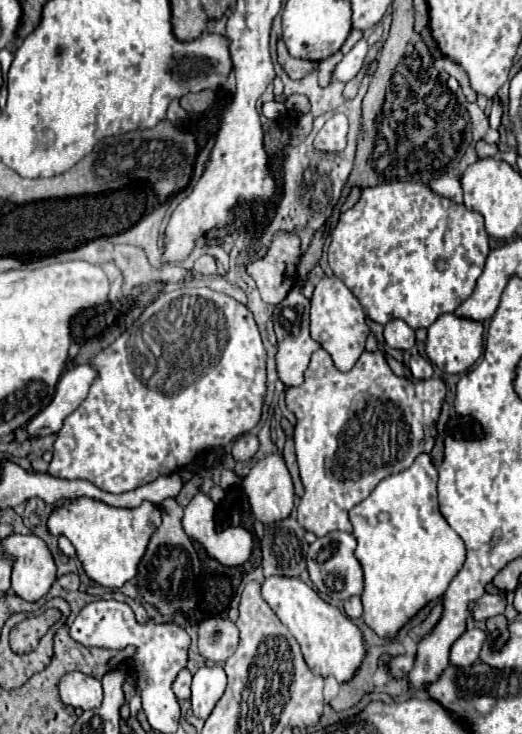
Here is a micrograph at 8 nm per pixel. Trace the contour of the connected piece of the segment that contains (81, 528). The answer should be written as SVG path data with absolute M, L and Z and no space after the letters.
M86 497L72 499L48 521L50 531L54 531L56 535L66 535L70 539L84 567L84 573L92 581L108 589L120 589L126 581L136 577L140 559L158 525L160 509L152 503L142 503L134 509L116 509Z

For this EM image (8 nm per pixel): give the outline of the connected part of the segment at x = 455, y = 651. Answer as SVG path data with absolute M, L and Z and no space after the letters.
M478 627L468 629L466 633L462 633L450 649L450 663L454 663L454 665L472 665L480 655L480 647L482 647L484 639L486 639L486 633Z

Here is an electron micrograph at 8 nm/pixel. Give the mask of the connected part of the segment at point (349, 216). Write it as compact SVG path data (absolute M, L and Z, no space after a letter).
M392 180L360 189L356 205L340 215L340 221L332 231L328 263L372 321L384 325L388 319L404 319L412 329L418 329L430 327L440 315L452 313L468 299L468 295L472 295L488 251L488 235L478 213L436 195L428 183Z

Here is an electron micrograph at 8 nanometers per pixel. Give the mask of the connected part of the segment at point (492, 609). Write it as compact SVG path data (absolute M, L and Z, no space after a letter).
M484 593L484 595L474 603L472 617L474 617L476 621L486 621L488 617L494 617L494 615L504 613L504 607L506 607L506 599L504 599L502 595Z

